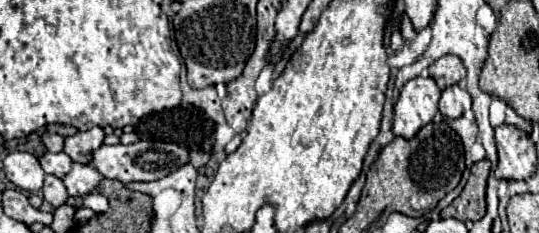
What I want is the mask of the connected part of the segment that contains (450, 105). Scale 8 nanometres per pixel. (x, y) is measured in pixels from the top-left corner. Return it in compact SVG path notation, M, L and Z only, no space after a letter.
M452 85L448 87L446 91L442 91L442 97L440 97L440 113L442 117L450 117L450 119L456 119L456 117L462 117L464 111L470 109L470 95L464 87L460 85Z

